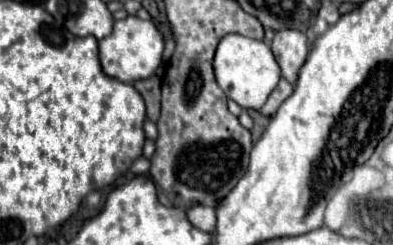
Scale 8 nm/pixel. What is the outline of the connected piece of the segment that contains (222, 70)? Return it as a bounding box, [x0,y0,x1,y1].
[213,33,281,109]

